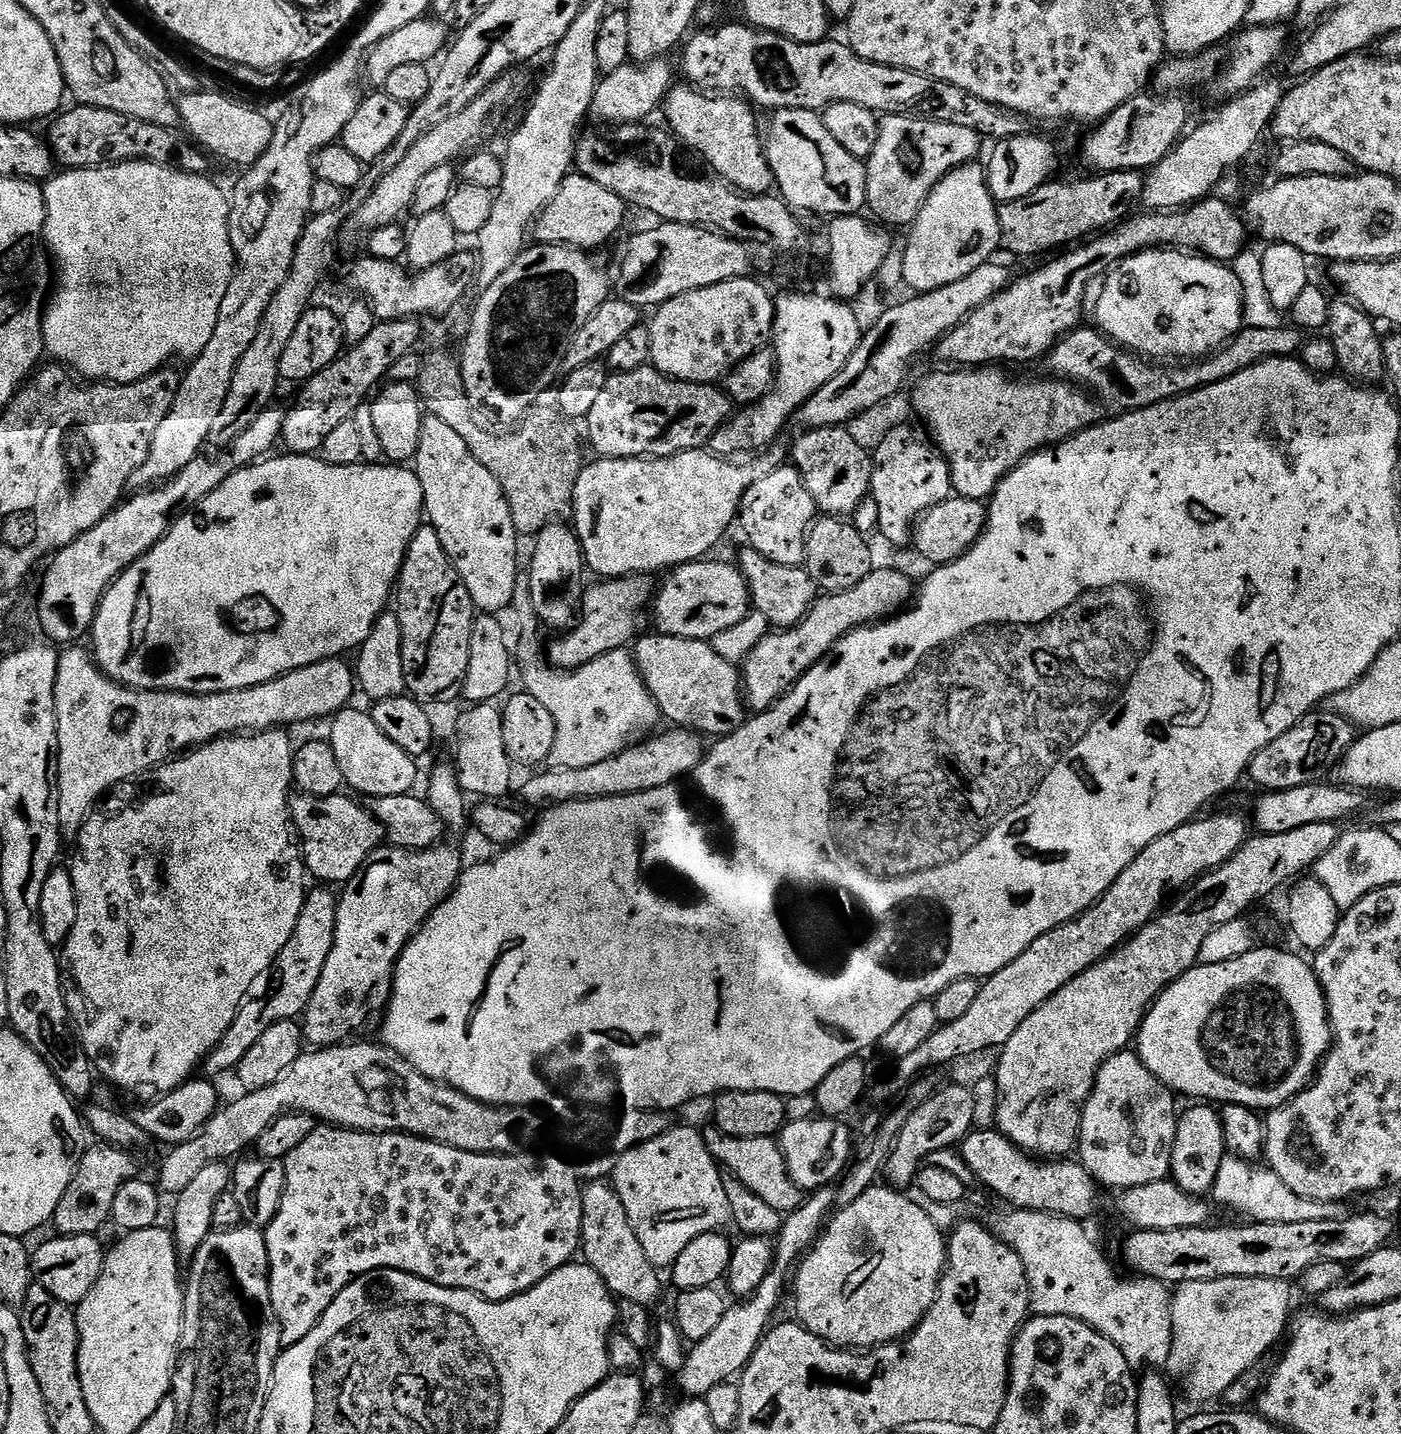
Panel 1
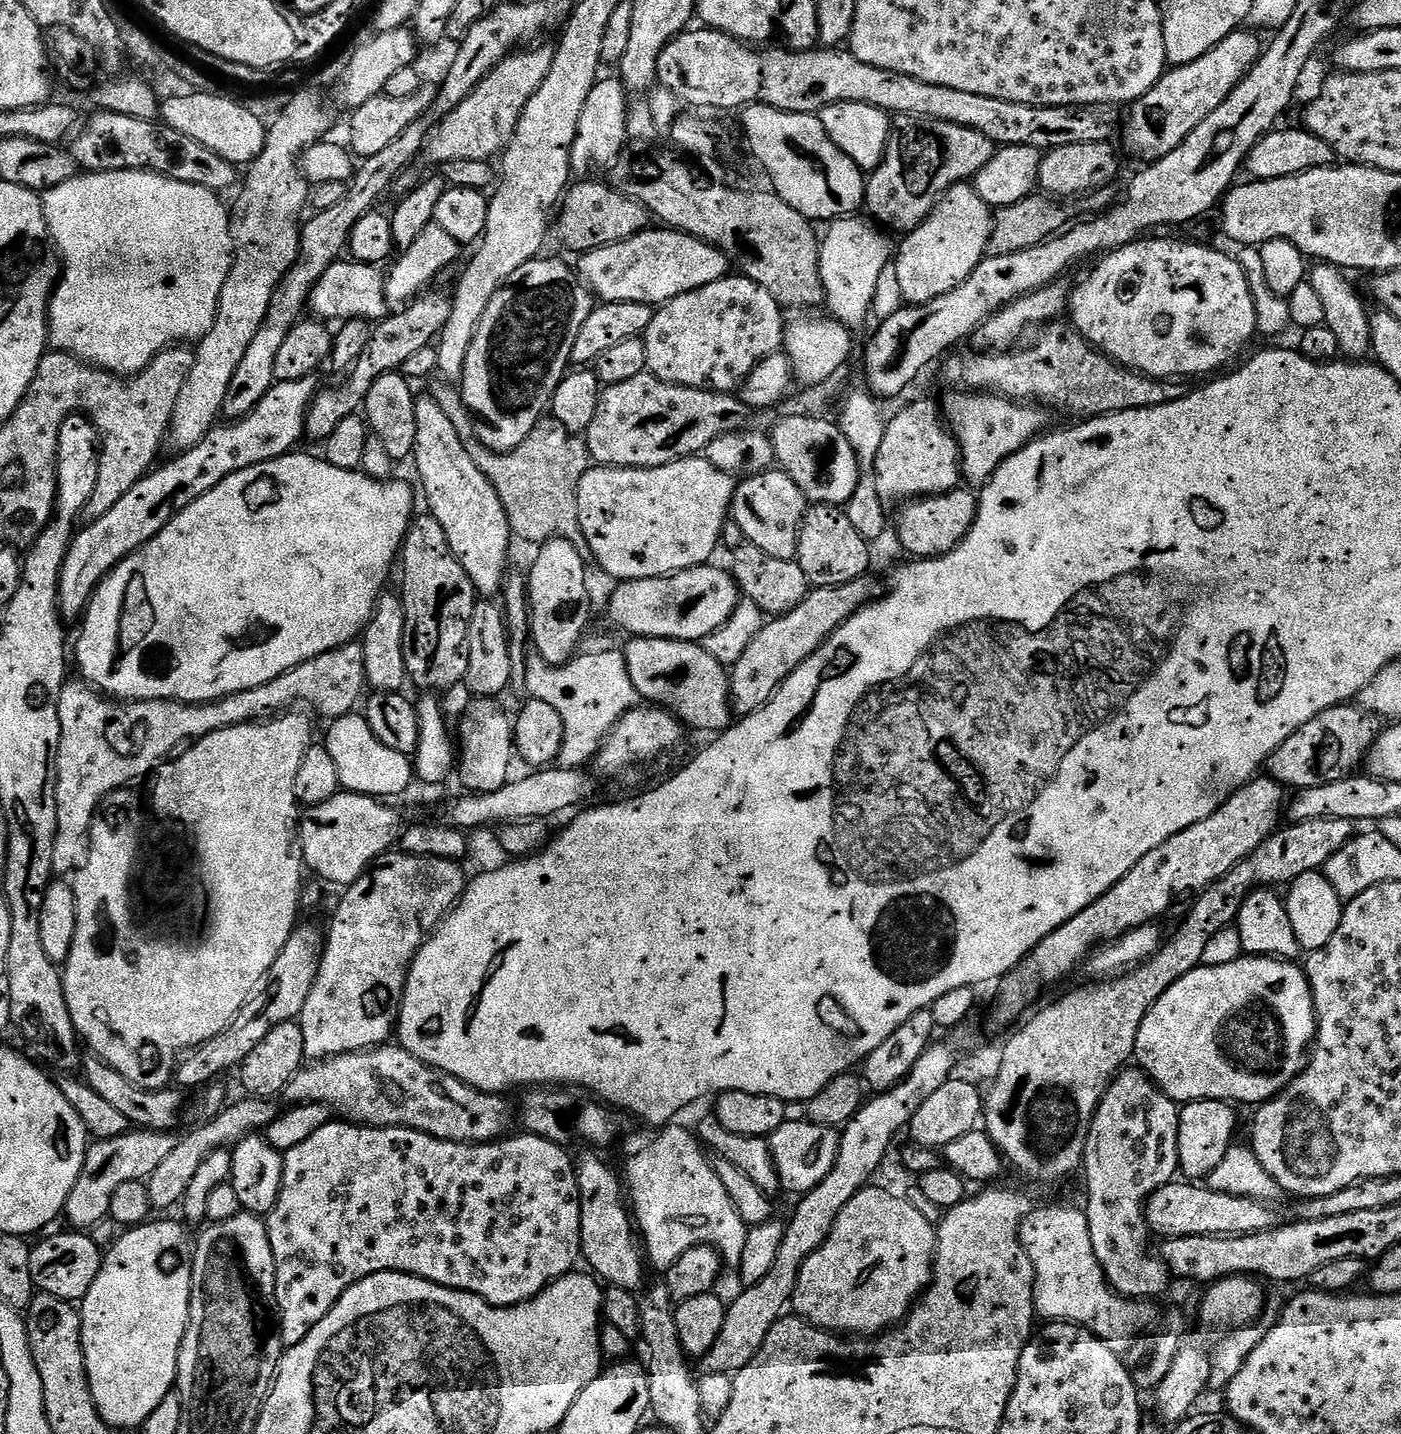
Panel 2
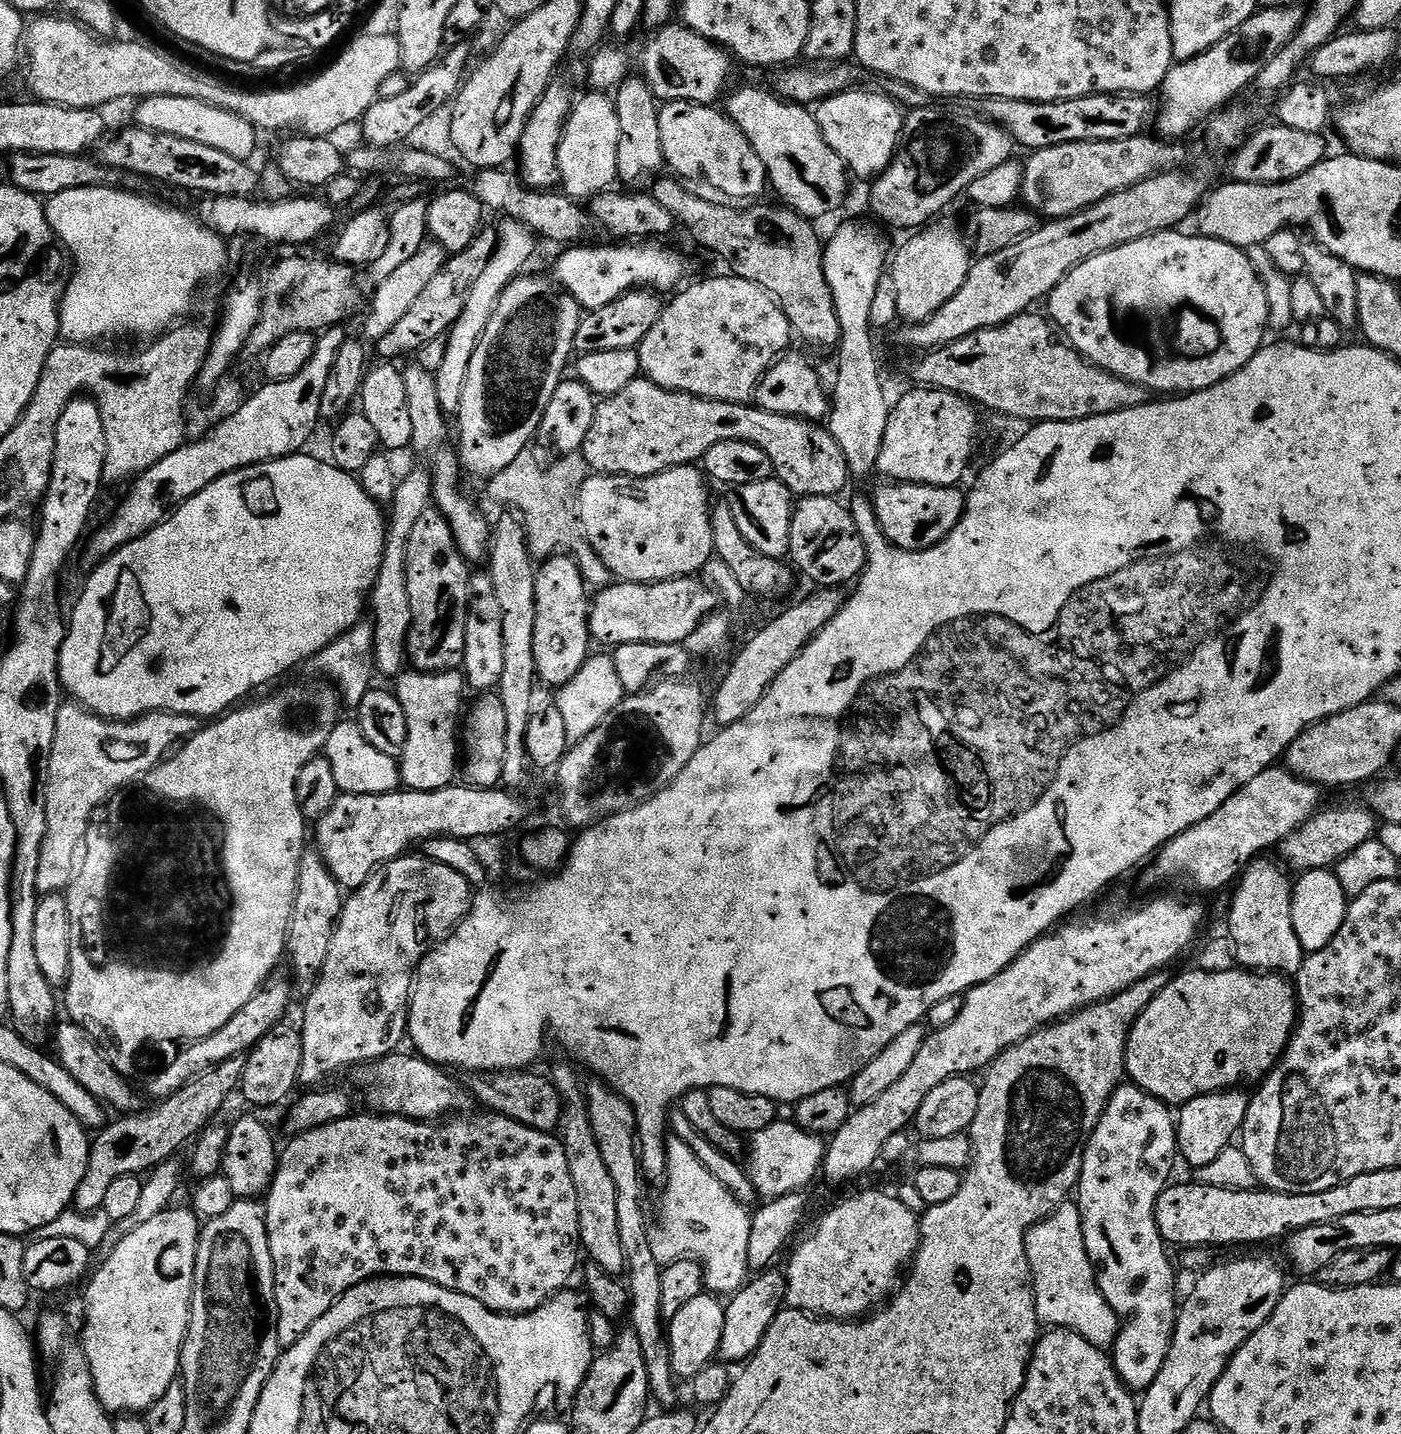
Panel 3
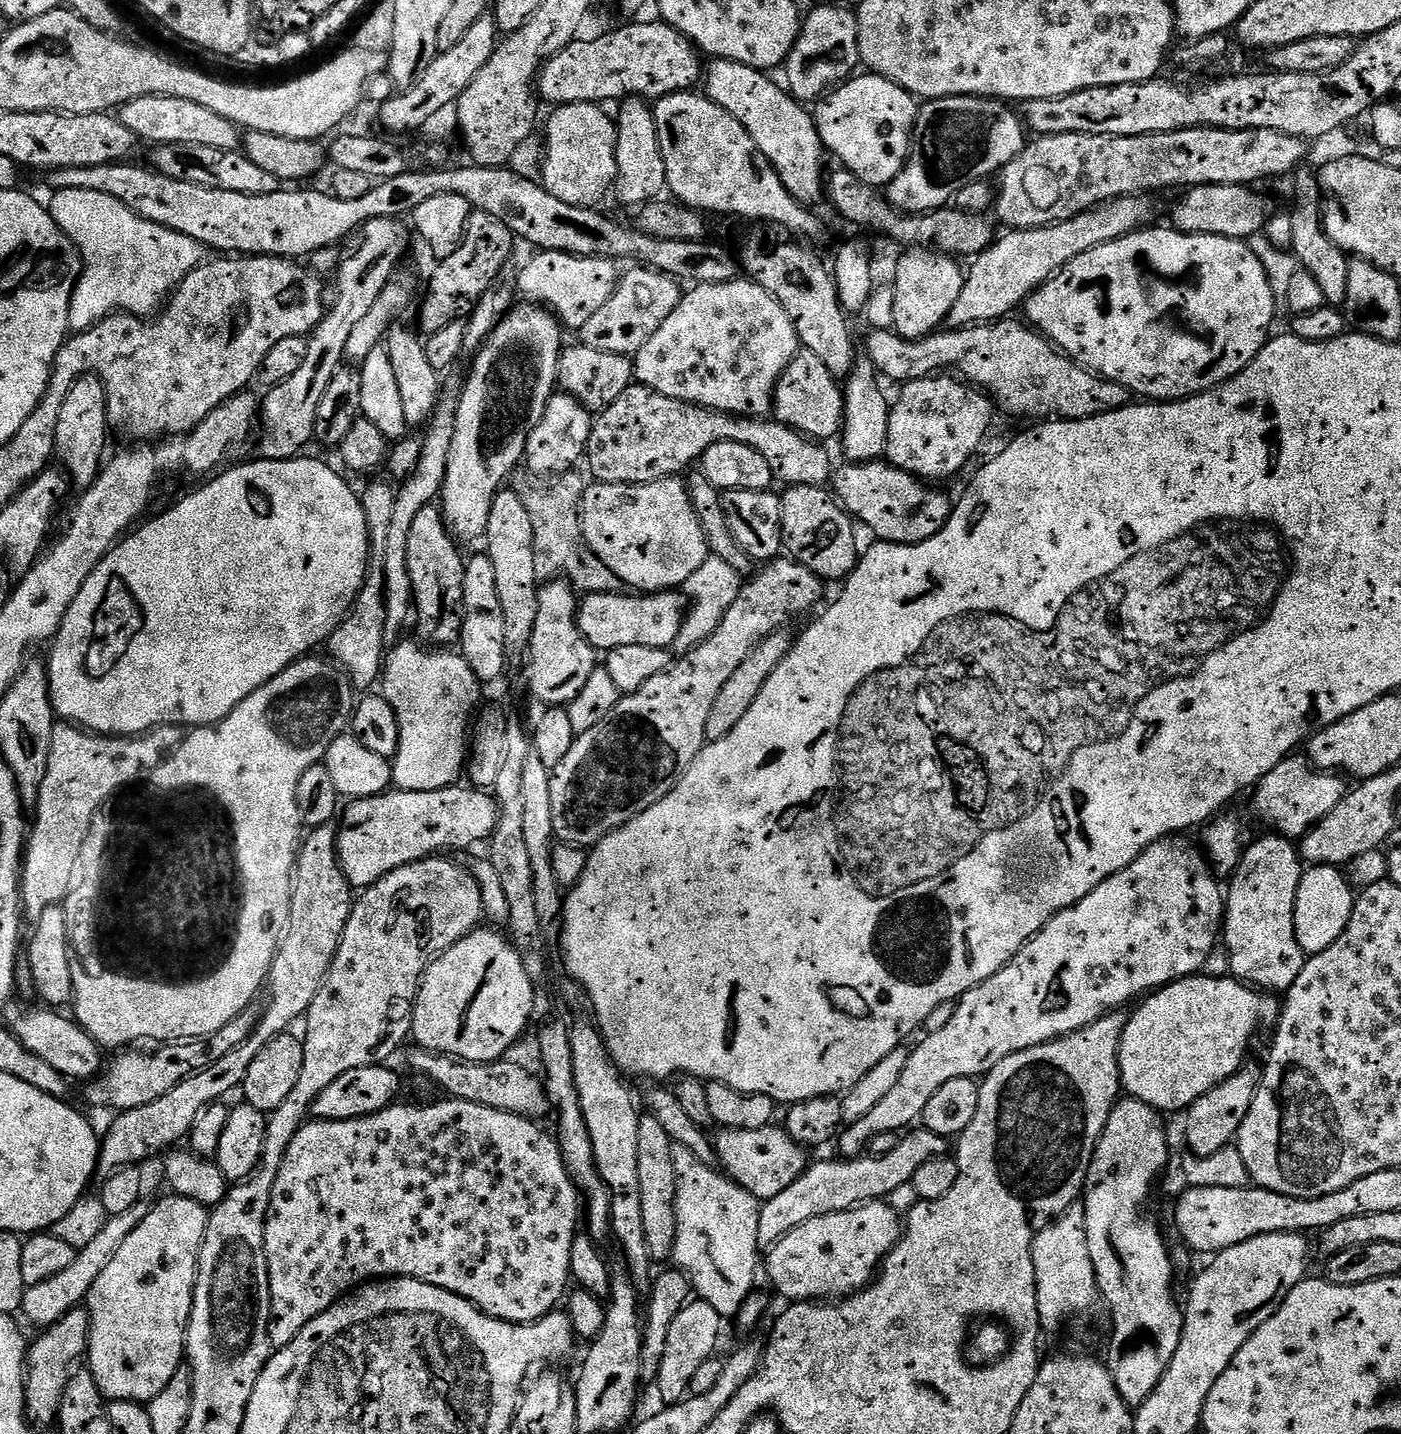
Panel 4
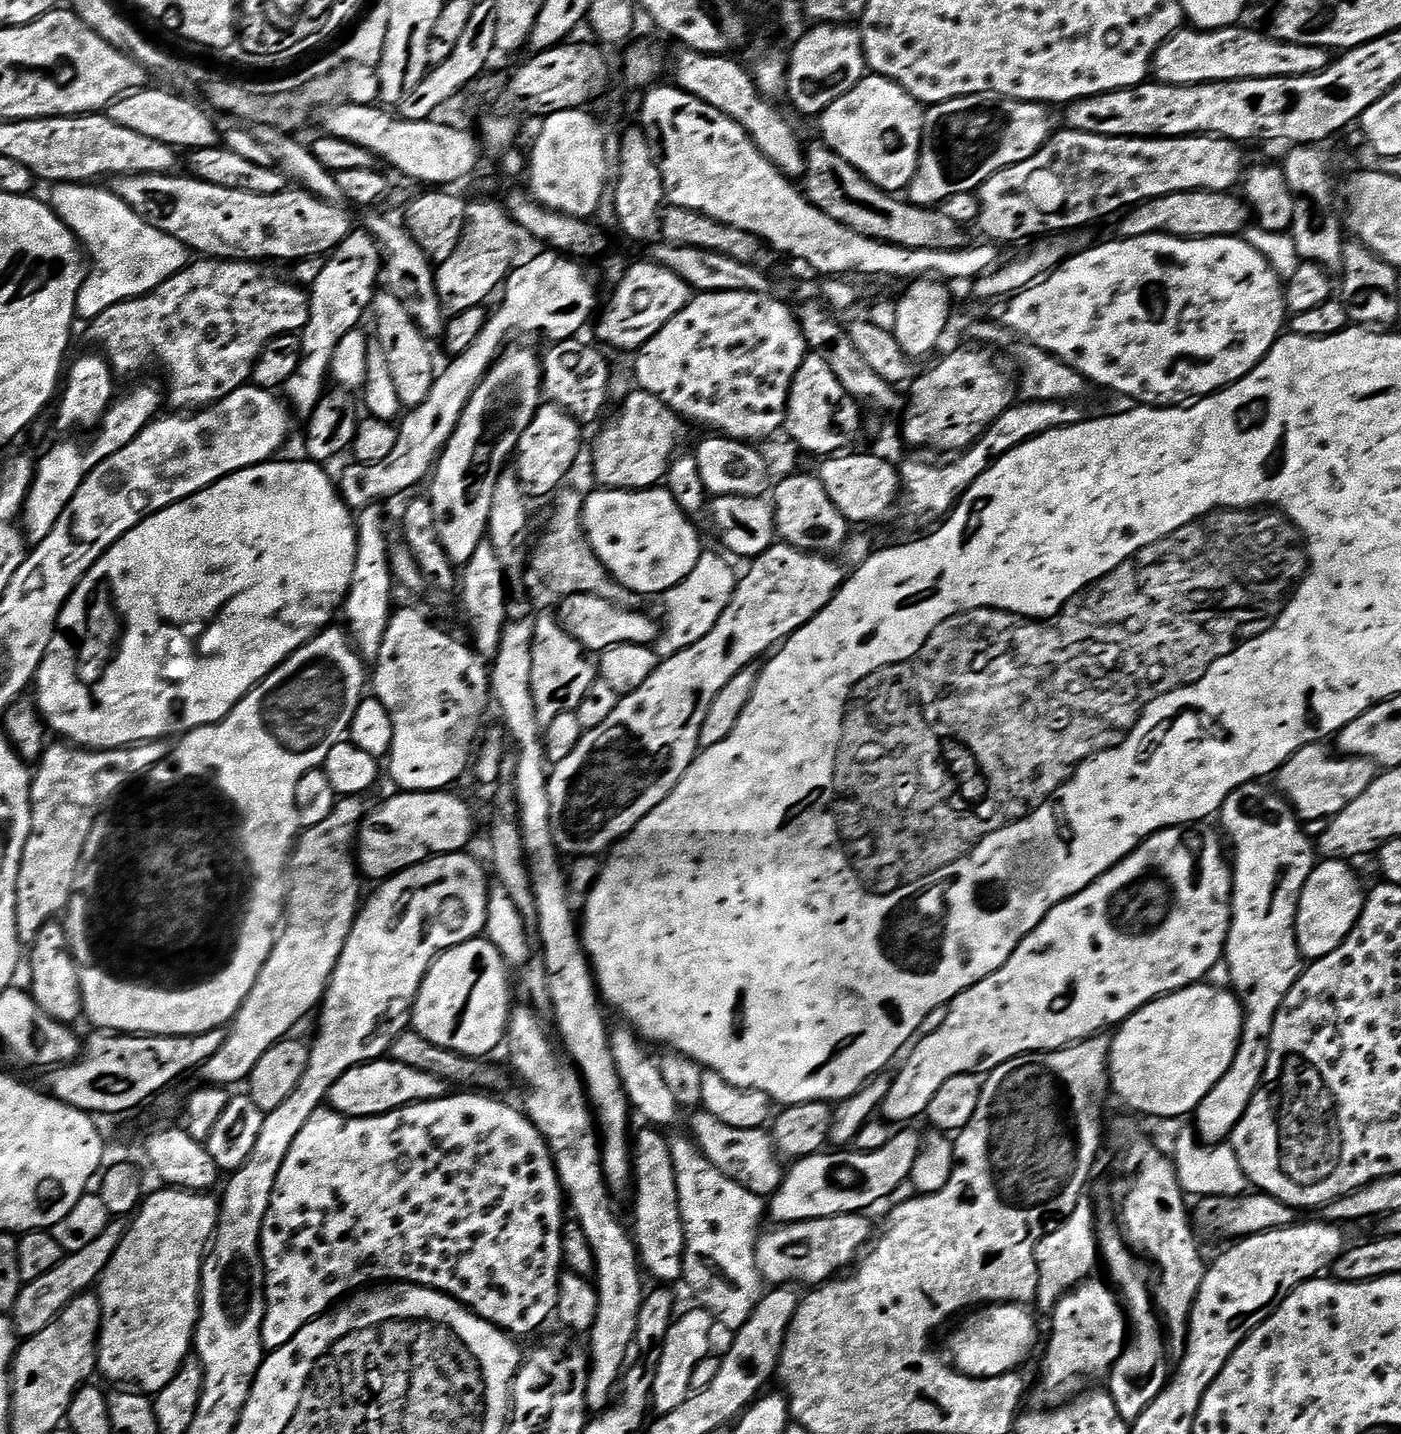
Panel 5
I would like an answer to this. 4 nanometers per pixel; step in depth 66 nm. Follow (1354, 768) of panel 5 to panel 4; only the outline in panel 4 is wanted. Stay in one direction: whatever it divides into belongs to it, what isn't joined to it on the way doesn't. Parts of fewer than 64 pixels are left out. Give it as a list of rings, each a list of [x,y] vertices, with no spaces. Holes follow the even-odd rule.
[[[1289,758],[1287,760],[1283,760],[1282,762],[1278,762],[1278,766],[1274,766],[1274,770],[1270,770],[1270,774],[1266,774],[1260,780],[1260,783],[1255,785],[1254,793],[1256,792],[1256,797],[1253,798],[1252,804],[1256,807],[1256,812],[1261,816],[1262,819],[1265,820],[1266,823],[1269,824],[1271,831],[1273,833],[1279,834],[1285,838],[1302,838],[1307,834],[1311,828],[1316,827],[1319,824],[1322,818],[1326,818],[1326,814],[1330,814],[1330,810],[1334,810],[1334,806],[1338,806],[1342,802],[1342,798],[1348,795],[1350,788],[1349,785],[1344,785],[1346,783],[1345,777],[1343,775],[1334,773],[1334,772],[1322,772],[1313,767],[1311,767],[1307,761],[1307,759],[1300,758],[1300,760],[1295,760],[1296,758]]]

